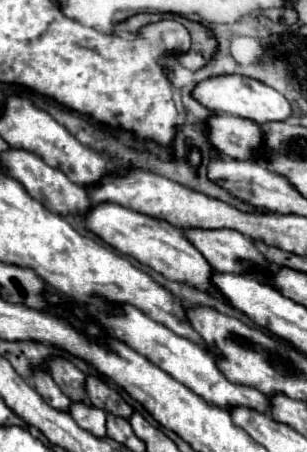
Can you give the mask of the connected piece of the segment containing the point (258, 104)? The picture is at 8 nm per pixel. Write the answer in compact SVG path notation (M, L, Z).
M217 76L217 78L203 80L195 86L193 98L199 100L205 108L209 108L213 112L225 112L231 116L249 118L259 124L287 120L291 116L291 104L287 102L287 98L283 94L279 94L277 90L269 88L267 84L247 78L247 76Z

